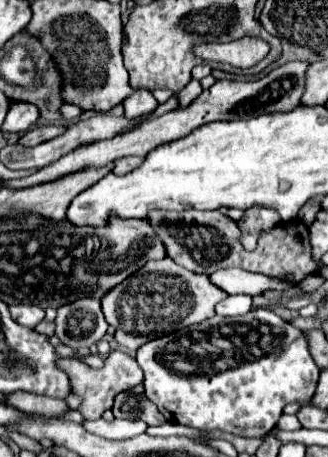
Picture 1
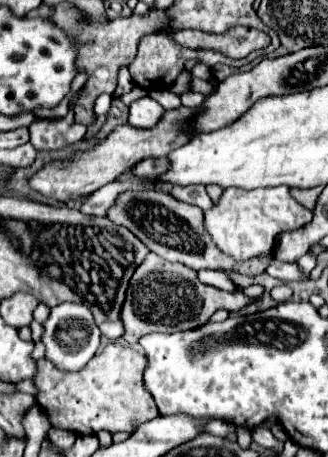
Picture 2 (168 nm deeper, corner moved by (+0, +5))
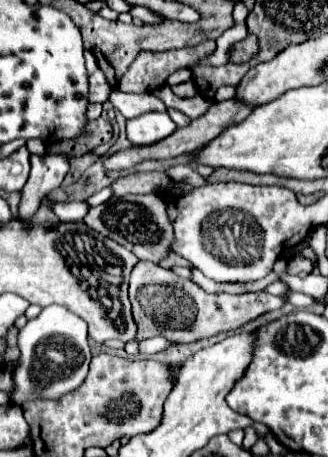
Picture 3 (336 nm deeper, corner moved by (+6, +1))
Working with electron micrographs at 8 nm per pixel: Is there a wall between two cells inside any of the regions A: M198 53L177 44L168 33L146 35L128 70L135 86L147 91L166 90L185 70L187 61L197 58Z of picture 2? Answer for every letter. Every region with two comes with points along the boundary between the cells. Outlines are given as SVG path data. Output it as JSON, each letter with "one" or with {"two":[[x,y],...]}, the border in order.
{"A":"one"}

